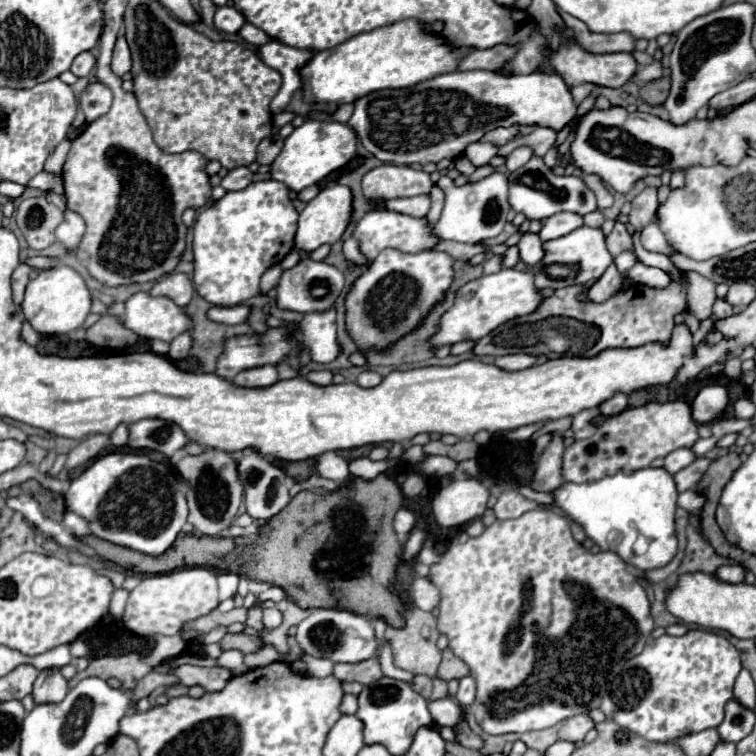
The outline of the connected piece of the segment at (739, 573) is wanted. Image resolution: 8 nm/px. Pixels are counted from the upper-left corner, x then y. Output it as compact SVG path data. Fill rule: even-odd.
M724 565L718 569L716 577L726 583L742 583L744 581L744 567L742 565Z

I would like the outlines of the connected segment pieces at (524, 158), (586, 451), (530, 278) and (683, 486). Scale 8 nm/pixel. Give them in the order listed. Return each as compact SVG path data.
M530 147L514 149L514 151L506 157L506 167L508 167L508 171L516 171L516 169L524 167L530 157L532 157L532 149L530 149Z
M686 401L670 403L646 403L642 407L624 409L618 415L608 417L592 437L574 441L564 451L562 475L564 481L586 483L598 481L618 471L634 473L648 467L654 459L666 457L680 447L692 447L698 441L698 423L692 421L692 407Z
M502 269L494 275L482 275L474 281L468 281L466 285L462 285L456 293L456 301L454 305L442 315L440 319L440 331L436 335L430 337L430 349L440 349L444 345L454 345L458 341L478 341L482 337L486 337L490 331L494 331L498 325L514 319L514 317L522 317L522 315L530 315L538 309L542 301L540 291L534 287L534 275L530 271L516 271L516 269Z
M696 459L692 465L680 469L678 473L674 473L674 483L676 483L678 493L694 489L698 485L700 477L704 475L704 471L708 469L708 465L710 465L708 459Z

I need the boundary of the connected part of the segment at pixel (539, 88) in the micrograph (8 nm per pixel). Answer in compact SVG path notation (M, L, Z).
M454 71L408 89L370 93L356 101L354 107L348 125L374 157L394 165L424 165L430 161L438 163L440 159L456 159L470 143L498 125L536 123L560 131L576 117L576 103L562 77L542 71L512 77L492 71Z

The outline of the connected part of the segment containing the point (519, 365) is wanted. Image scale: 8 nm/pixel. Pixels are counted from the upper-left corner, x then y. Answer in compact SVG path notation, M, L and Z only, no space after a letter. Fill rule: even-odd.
M504 355L504 357L498 357L494 361L496 367L504 369L504 371L520 371L520 369L528 369L536 363L536 357L532 355Z

